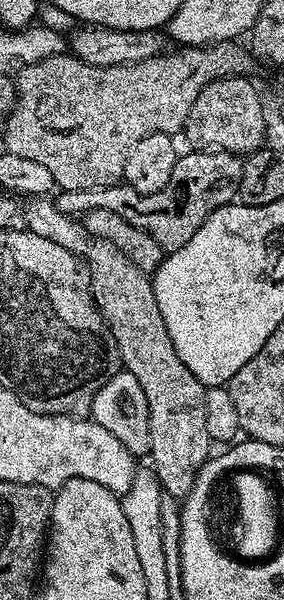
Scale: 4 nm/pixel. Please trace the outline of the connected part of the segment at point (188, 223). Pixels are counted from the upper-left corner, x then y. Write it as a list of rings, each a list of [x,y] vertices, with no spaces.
[[[221,149],[188,151],[185,157],[184,154],[177,156],[172,181],[162,191],[142,195],[127,183],[86,191],[65,189],[55,194],[54,203],[58,211],[69,215],[83,215],[89,209],[114,211],[114,215],[126,219],[126,223],[134,223],[134,227],[146,231],[146,235],[150,235],[154,243],[169,254],[185,245],[194,236],[194,231],[206,223],[208,216],[218,211],[218,207],[233,204],[237,200],[243,170],[244,161],[237,154]]]

